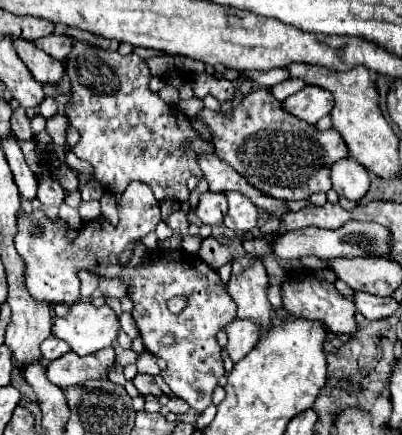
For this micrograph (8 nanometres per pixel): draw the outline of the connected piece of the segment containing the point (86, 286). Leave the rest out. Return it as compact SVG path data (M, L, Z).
M80 270L80 296L82 298L90 298L90 294L98 288L98 276L92 274L92 272L86 272L86 270Z

